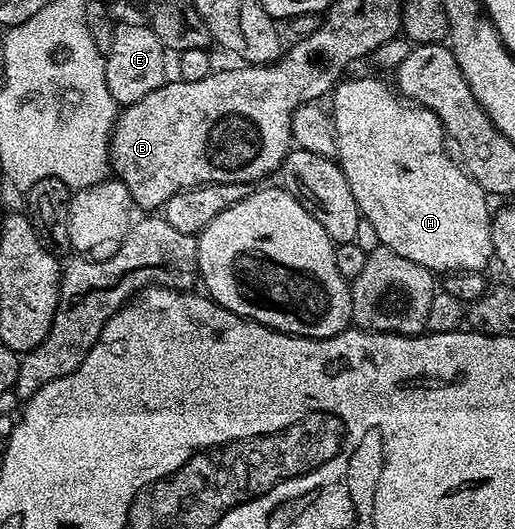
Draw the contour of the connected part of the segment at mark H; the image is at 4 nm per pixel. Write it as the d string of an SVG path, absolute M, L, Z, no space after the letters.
M348 76L330 94L330 99L332 98L330 113L336 129L336 158L346 176L346 184L350 184L350 192L354 192L354 200L358 204L363 221L367 225L368 222L372 225L372 230L376 233L377 238L375 241L379 245L389 246L391 250L398 252L398 256L406 256L406 260L414 260L425 266L427 270L433 272L483 271L485 269L484 265L488 261L491 263L494 258L492 248L493 211L488 210L489 195L485 194L483 188L468 175L468 171L464 169L463 165L458 164L455 157L452 159L448 155L448 150L444 147L444 142L446 143L444 125L438 120L438 116L434 116L434 112L415 104L409 104L403 97L394 93L393 87L389 83L388 86L380 78L351 78L351 76Z

